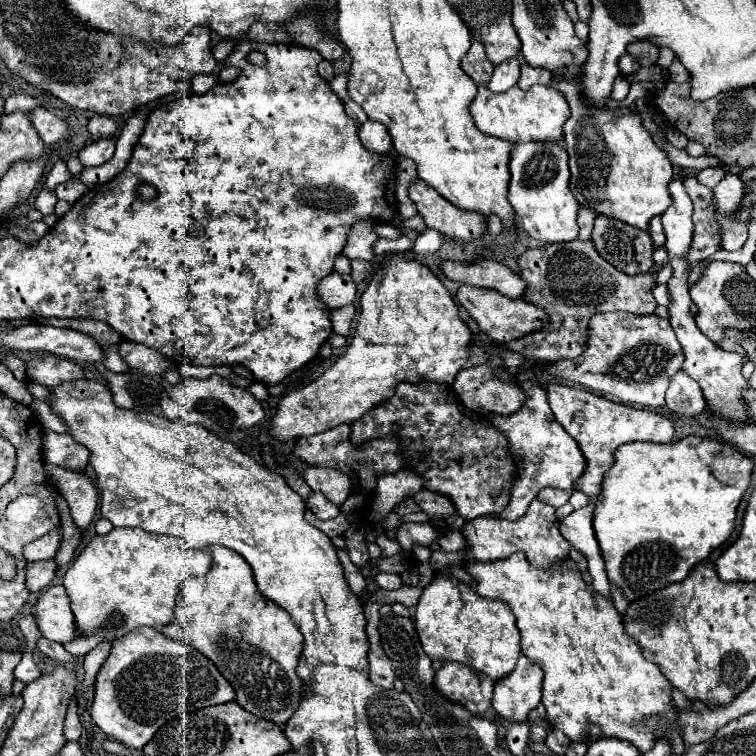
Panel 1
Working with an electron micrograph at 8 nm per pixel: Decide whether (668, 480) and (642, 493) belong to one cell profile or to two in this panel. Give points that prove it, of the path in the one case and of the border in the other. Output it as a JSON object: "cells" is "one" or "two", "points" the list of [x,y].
{"cells":"one","points":[[654,486]]}

